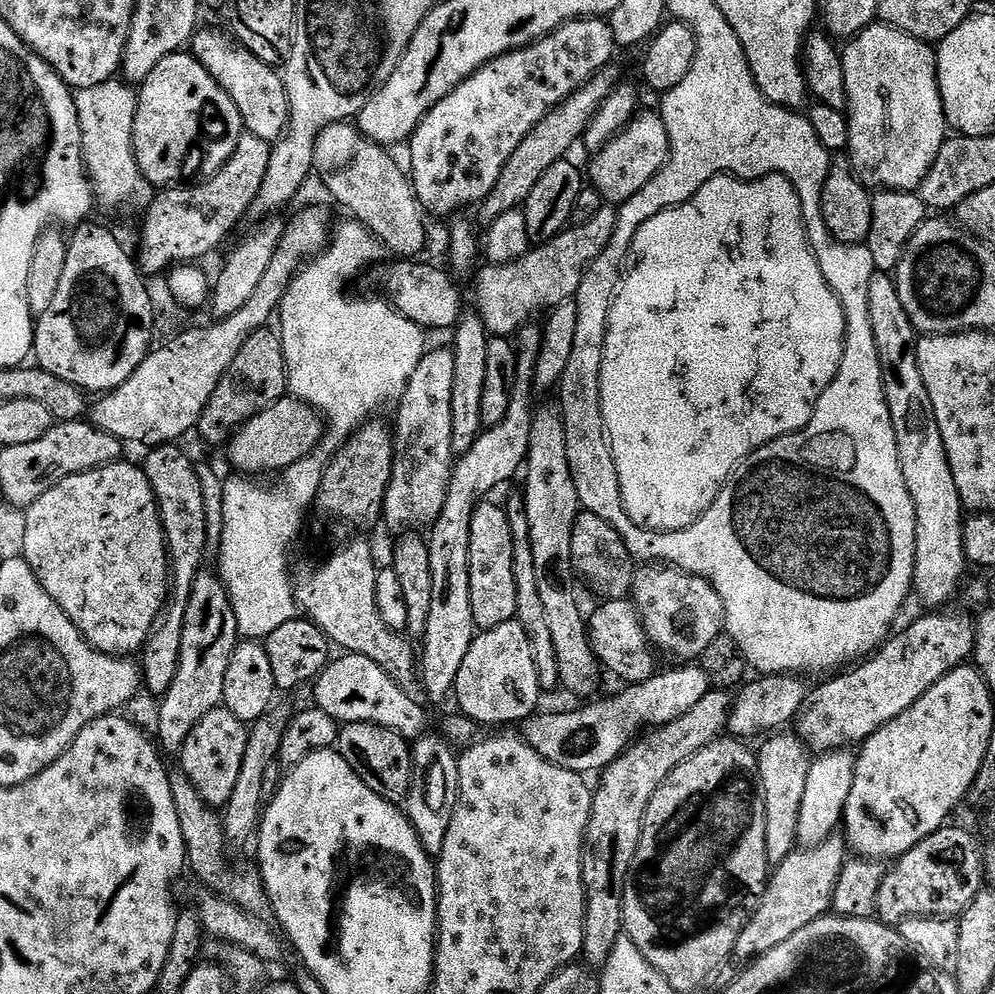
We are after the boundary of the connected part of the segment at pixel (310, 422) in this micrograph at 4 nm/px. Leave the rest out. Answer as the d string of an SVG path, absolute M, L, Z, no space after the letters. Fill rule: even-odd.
M295 398L279 400L259 415L252 417L232 439L228 440L226 444L228 460L236 467L233 469L240 474L249 474L248 472L279 474L300 460L300 452L308 456L318 447L312 440L319 445L322 436L316 433L316 429L321 426L321 417L309 404Z

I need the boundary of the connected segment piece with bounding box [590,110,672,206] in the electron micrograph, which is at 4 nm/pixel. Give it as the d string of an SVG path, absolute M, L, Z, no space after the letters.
M659 111L643 112L633 116L627 129L615 137L612 143L614 154L610 154L611 151L606 150L597 152L591 157L591 187L597 190L602 197L612 196L609 205L625 204L627 201L624 196L627 196L628 199L634 198L634 194L638 194L638 190L642 190L642 186L646 186L653 180L668 163L672 147L668 141L664 120L660 117Z

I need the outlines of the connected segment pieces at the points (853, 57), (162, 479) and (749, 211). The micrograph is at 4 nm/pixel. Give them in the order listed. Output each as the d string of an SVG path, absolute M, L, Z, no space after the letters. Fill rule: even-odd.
M877 22L868 28L863 28L857 36L852 37L843 45L842 55L844 58L844 81L846 82L846 94L848 102L846 115L848 117L848 147L846 156L852 159L851 167L861 183L869 190L891 190L894 192L916 192L920 183L926 178L928 171L934 166L938 154L942 150L944 141L949 139L950 125L944 113L944 103L940 93L940 73L938 71L938 56L931 43L914 38L910 34L894 28L890 24Z
M175 443L153 447L147 453L148 461L143 461L142 464L156 495L156 503L160 505L160 522L164 526L164 539L168 545L170 561L170 599L142 649L142 684L147 691L149 688L156 698L166 696L171 683L180 672L184 612L187 610L196 577L201 571L200 564L205 563L207 546L203 483L196 473L197 465L178 447L180 446Z
M727 174L714 176L706 183L701 184L700 189L685 204L674 204L672 207L664 208L658 214L654 214L650 218L650 222L643 224L638 230L636 237L631 240L627 264L620 272L619 280L619 286L615 296L612 298L612 308L608 312L608 328L604 332L604 357L600 367L600 405L602 406L602 418L604 419L604 427L608 434L608 442L612 446L614 466L618 470L622 502L628 517L639 528L644 529L645 532L682 532L691 529L699 522L701 516L708 513L712 505L712 496L716 496L716 488L720 488L720 480L724 480L724 472L728 472L728 468L732 468L732 464L740 462L742 454L755 450L758 444L765 447L770 441L779 440L790 432L796 432L805 423L805 420L808 420L809 413L812 413L812 407L817 399L822 397L822 394L830 386L830 382L834 382L836 376L840 373L840 363L844 353L846 318L844 317L842 306L834 294L834 290L830 290L830 286L822 274L822 266L817 254L812 251L810 228L804 218L804 202L800 199L800 194L796 191L796 187L785 176L775 174L759 178L737 178ZM746 430L750 430L751 434L760 432L760 440L756 436L752 436L751 440L740 440L740 432L744 432L744 436L747 436Z

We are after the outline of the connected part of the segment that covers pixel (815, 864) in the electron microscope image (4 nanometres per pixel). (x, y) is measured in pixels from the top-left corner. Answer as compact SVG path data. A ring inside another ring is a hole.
M833 834L817 848L797 847L782 863L775 865L763 889L760 905L752 913L738 938L735 955L764 958L760 956L774 951L779 944L787 945L798 934L798 930L802 930L802 926L827 913L832 906L832 895L840 871L846 863L844 848L846 852L845 841L839 835Z

